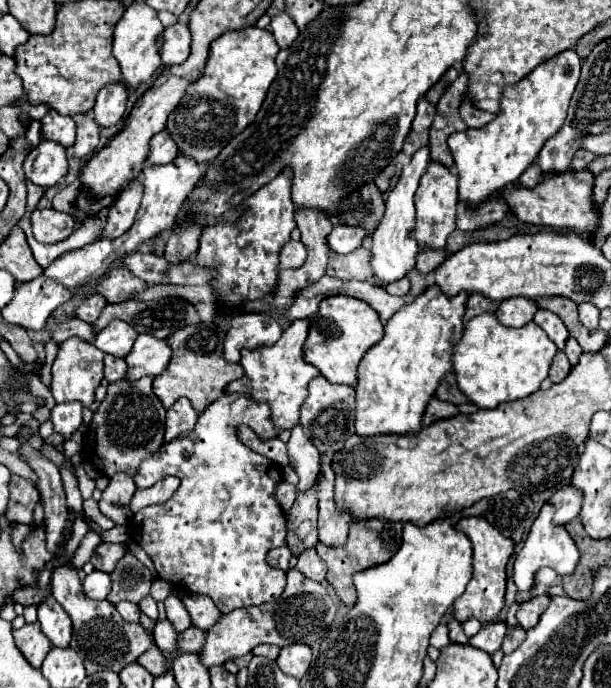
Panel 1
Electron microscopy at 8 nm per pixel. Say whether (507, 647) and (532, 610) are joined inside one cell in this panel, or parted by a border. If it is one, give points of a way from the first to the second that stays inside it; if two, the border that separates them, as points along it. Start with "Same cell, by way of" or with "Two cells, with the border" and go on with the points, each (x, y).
Two cells, with the border (519, 603), (519, 610), (516, 612), (516, 618), (518, 619), (520, 626), (526, 631)

